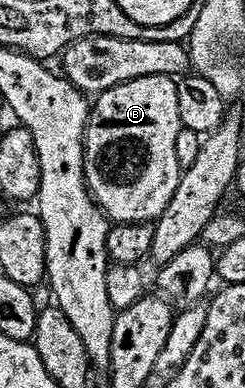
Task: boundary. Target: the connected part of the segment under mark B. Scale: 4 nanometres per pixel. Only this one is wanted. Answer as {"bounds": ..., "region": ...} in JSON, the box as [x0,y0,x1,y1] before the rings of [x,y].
{"bounds":[83,76,181,222],"region":[[[169,76],[133,78],[98,93],[90,105],[83,135],[83,176],[108,221],[154,222],[177,190],[181,169],[175,143],[181,125],[175,86]]]}

